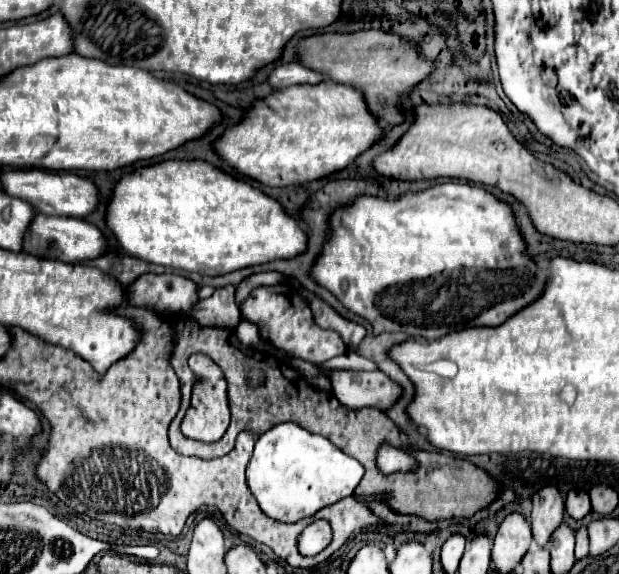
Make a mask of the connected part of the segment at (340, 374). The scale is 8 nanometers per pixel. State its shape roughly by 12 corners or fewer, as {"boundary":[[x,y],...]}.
{"boundary":[[331,370],[349,408],[389,410],[403,388],[383,372]]}

